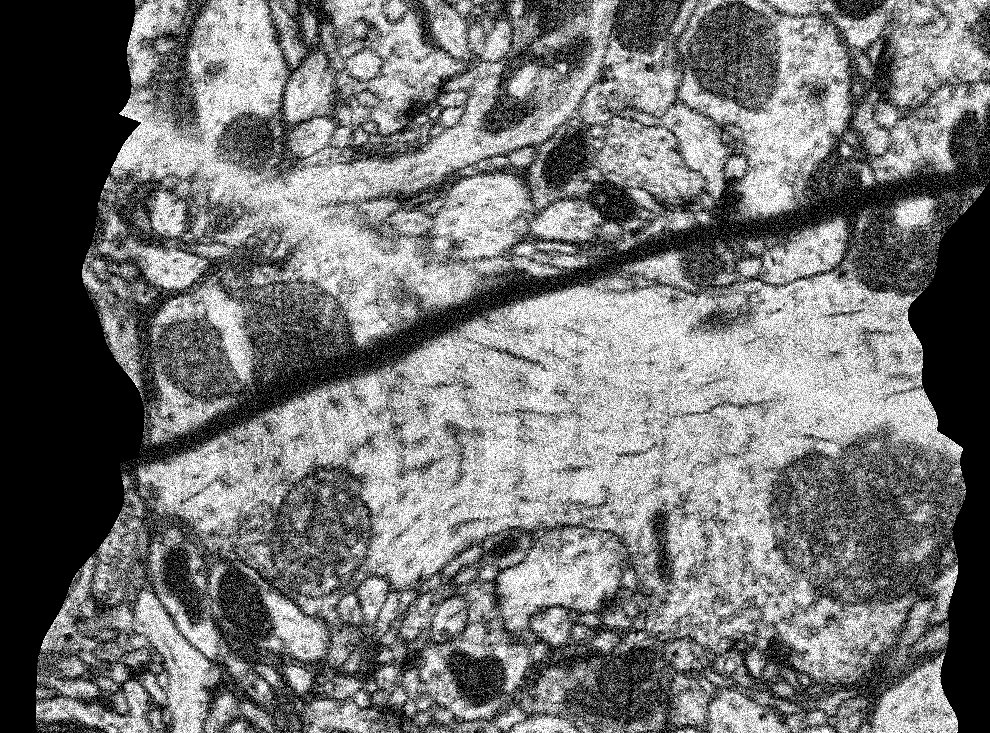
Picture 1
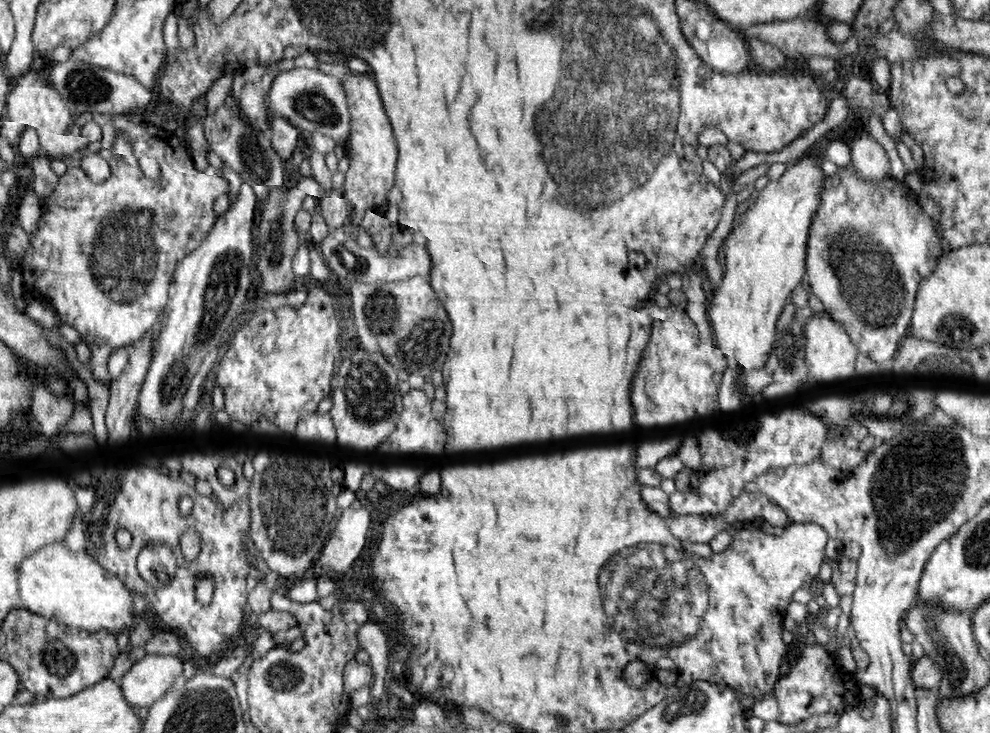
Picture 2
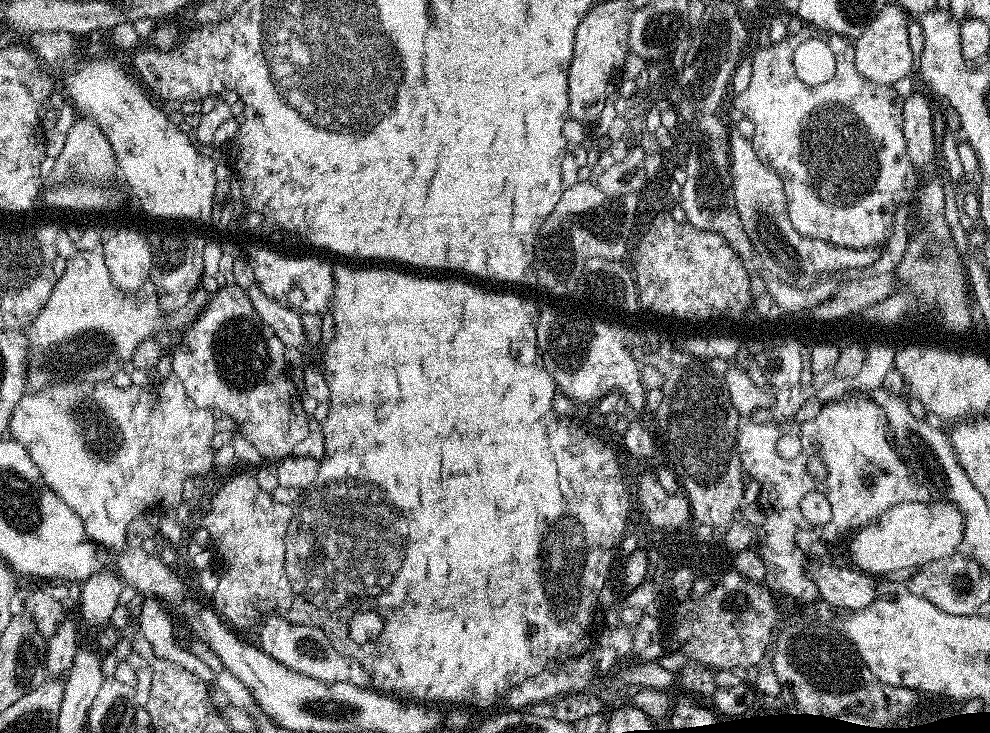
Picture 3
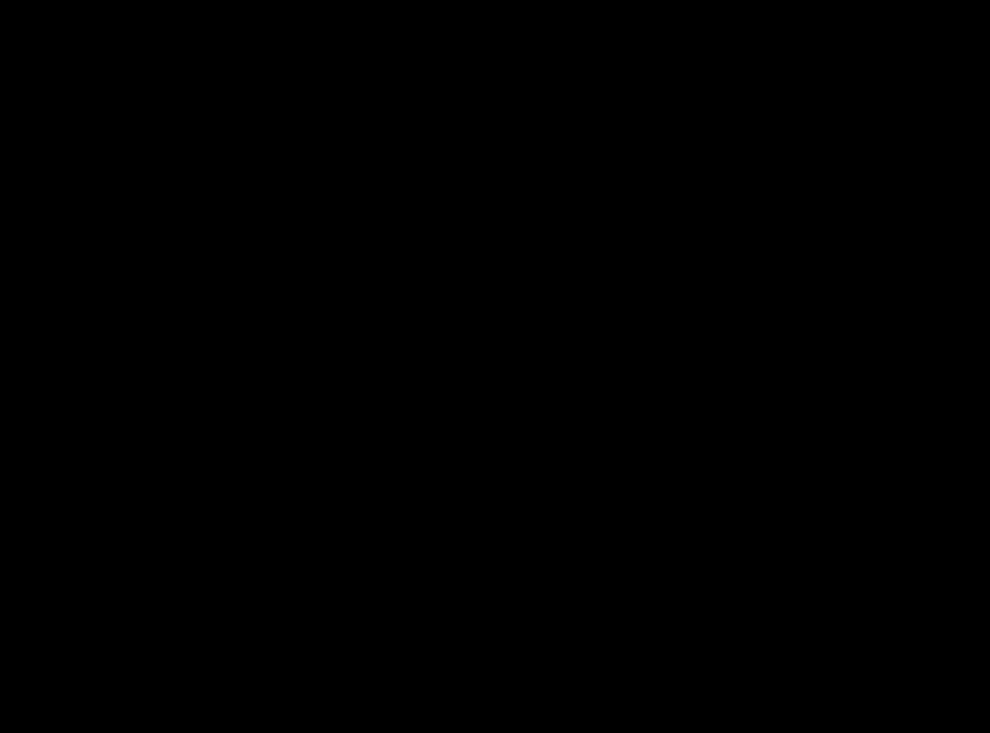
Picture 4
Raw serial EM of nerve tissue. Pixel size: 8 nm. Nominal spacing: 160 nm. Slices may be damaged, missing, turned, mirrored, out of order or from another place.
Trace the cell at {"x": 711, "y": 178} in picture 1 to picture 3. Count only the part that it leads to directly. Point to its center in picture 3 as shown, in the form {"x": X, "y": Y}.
{"x": 760, "y": 197}

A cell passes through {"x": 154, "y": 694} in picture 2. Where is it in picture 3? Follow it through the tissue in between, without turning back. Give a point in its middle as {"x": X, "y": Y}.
{"x": 843, "y": 587}

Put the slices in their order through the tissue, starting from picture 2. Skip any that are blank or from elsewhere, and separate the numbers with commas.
2, 3, 1

